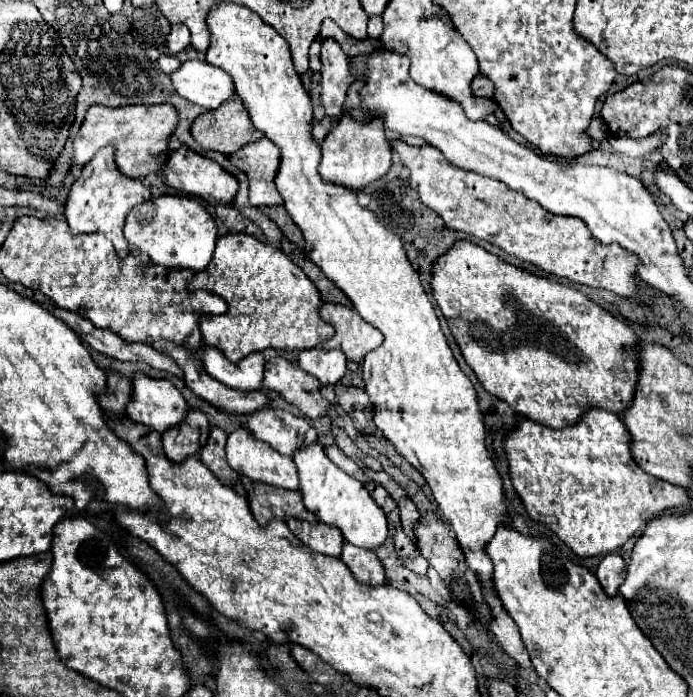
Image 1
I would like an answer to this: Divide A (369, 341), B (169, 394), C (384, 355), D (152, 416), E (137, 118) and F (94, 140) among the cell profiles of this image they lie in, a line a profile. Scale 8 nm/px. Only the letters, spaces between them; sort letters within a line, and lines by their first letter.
A
B D
C
E F

